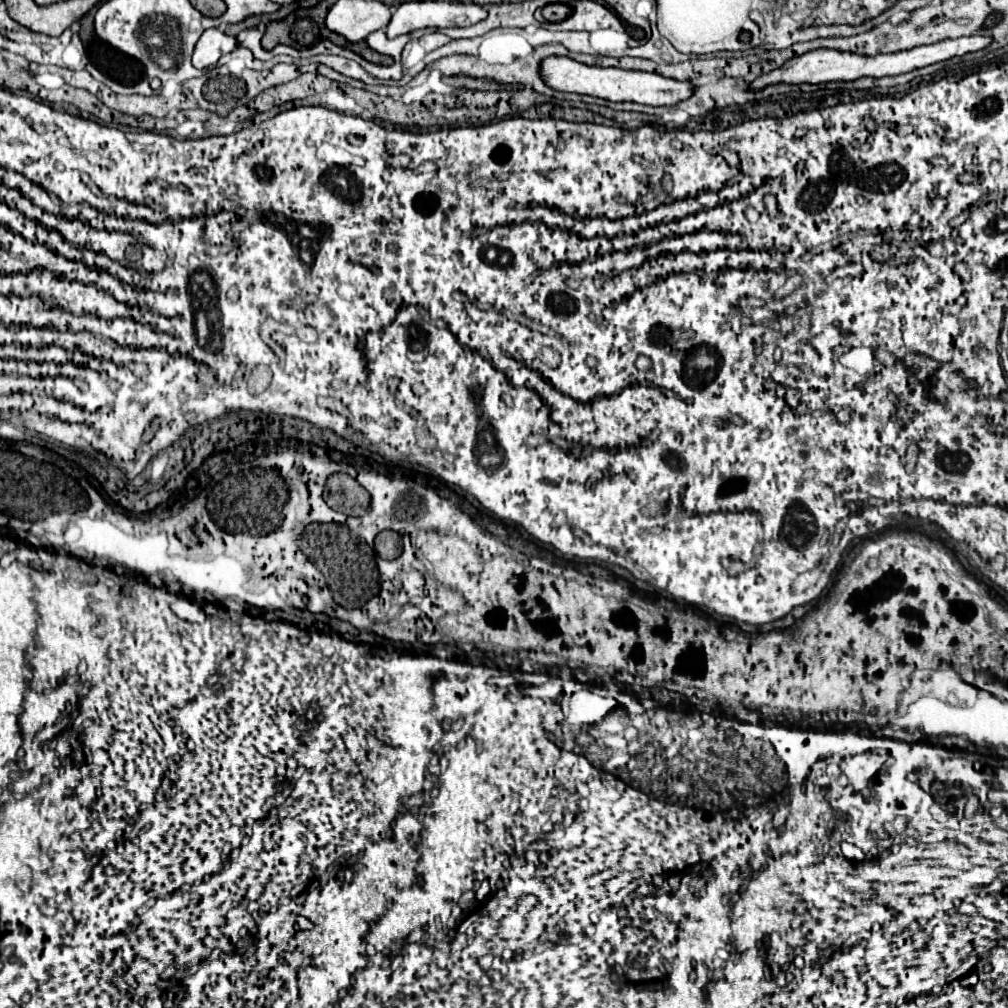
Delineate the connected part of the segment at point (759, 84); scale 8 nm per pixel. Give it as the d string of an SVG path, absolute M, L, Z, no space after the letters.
M973 34L973 36L961 36L961 38L953 38L953 40L941 40L929 46L917 46L911 50L903 50L903 52L891 52L891 54L877 54L877 56L863 56L863 54L855 54L855 52L839 52L839 50L829 50L829 48L817 48L811 50L803 56L791 58L787 60L781 68L757 78L751 82L753 90L761 90L769 84L821 84L821 82L833 82L833 80L857 80L861 76L873 76L873 78L881 78L881 76L897 76L897 74L907 74L913 72L917 68L925 68L929 64L937 64L937 62L945 62L949 58L955 56L963 56L967 52L977 52L987 48L993 42L991 36L983 36L983 34Z

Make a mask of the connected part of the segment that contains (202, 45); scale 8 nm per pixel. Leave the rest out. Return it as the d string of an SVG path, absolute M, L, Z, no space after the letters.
M209 28L203 32L199 42L195 44L193 52L193 66L203 70L207 66L213 66L223 54L237 48L237 38L227 36L219 28Z

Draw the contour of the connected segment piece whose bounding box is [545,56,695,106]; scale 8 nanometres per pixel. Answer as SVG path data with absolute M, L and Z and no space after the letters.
M551 56L545 60L545 80L557 90L593 94L601 98L609 98L611 102L639 102L651 106L675 106L681 100L687 100L695 86L689 80L673 80L661 74L637 72L637 70L621 70L621 68L595 68L587 64L579 64L569 58Z

